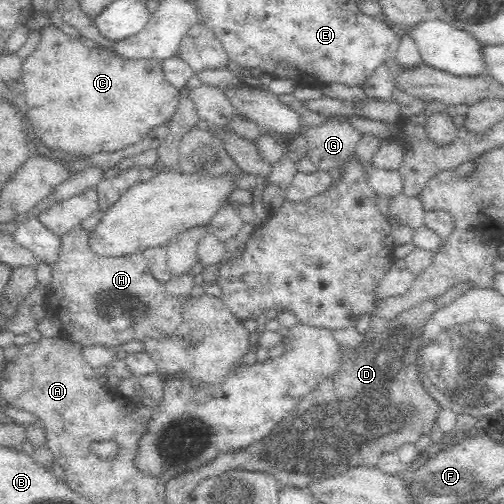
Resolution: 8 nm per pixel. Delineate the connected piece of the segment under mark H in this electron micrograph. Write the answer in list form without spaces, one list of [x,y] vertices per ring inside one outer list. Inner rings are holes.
[[[78,225],[63,234],[60,258],[58,262],[51,265],[52,279],[47,288],[49,311],[61,320],[64,332],[68,332],[69,338],[82,346],[98,344],[114,348],[121,348],[130,340],[172,334],[176,326],[182,322],[183,303],[180,303],[177,297],[168,294],[165,283],[152,276],[143,253],[138,252],[120,257],[96,255],[90,247],[92,233],[93,231],[84,230]]]

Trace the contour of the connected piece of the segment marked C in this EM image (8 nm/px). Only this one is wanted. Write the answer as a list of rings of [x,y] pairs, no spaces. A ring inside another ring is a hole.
[[[54,25],[42,28],[42,30],[39,30],[39,33],[39,45],[22,63],[21,79],[25,84],[24,94],[26,94],[25,100],[26,106],[28,107],[28,119],[30,119],[29,122],[32,124],[32,128],[34,128],[34,134],[36,134],[36,138],[38,138],[44,146],[47,146],[53,152],[62,150],[62,152],[74,154],[74,156],[92,156],[92,154],[100,154],[100,152],[115,152],[116,150],[122,150],[122,148],[128,148],[128,146],[133,146],[140,140],[146,138],[148,131],[156,129],[158,126],[168,125],[172,116],[176,113],[176,110],[178,110],[181,92],[166,80],[161,60],[155,58],[130,60],[102,46],[82,43],[80,39],[74,39],[70,35],[66,35]]]

